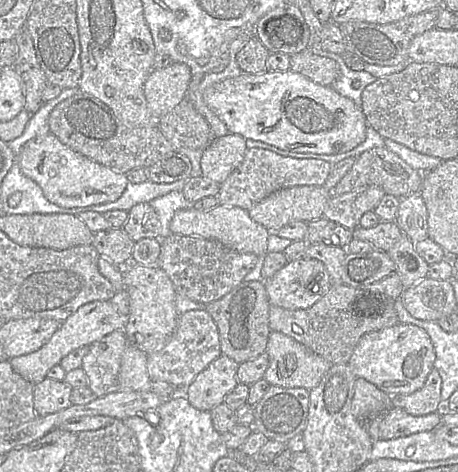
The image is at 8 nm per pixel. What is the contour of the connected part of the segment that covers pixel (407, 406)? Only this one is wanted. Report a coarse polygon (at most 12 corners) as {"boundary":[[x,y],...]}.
{"boundary":[[435,368],[422,388],[392,395],[392,407],[414,416],[442,409],[442,379]]}

